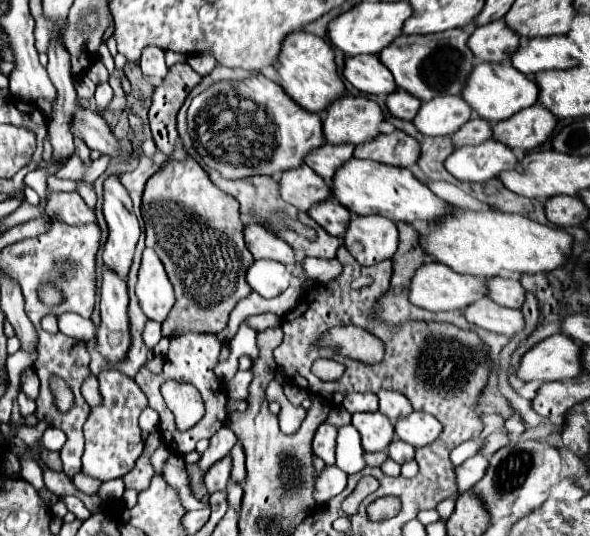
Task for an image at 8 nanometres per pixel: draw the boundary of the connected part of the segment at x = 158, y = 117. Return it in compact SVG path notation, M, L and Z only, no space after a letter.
M174 64L166 76L166 80L154 88L152 106L148 112L150 130L158 150L164 154L172 154L178 142L176 132L176 114L184 104L188 92L202 80L202 76L188 64Z

